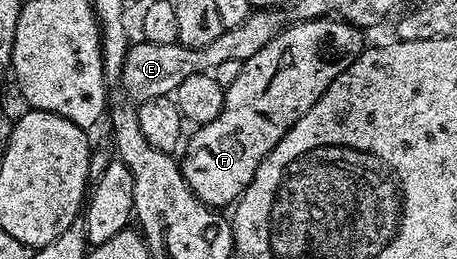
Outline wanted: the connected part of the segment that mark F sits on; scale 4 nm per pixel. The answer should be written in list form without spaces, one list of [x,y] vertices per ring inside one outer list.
[[[340,18],[296,22],[293,28],[285,27],[269,44],[262,46],[258,54],[239,65],[240,73],[233,78],[232,85],[227,85],[222,114],[218,114],[214,122],[199,125],[193,131],[196,133],[187,137],[186,147],[183,149],[182,169],[185,181],[201,202],[217,210],[224,210],[227,204],[235,205],[256,177],[258,166],[272,153],[276,143],[310,111],[318,98],[322,98],[330,82],[334,82],[340,72],[355,62],[361,50],[357,47],[356,36],[352,36],[352,32],[342,26],[343,22]]]

